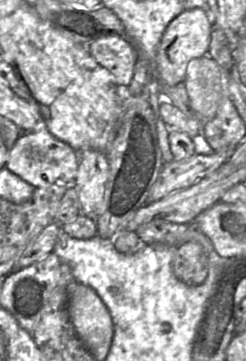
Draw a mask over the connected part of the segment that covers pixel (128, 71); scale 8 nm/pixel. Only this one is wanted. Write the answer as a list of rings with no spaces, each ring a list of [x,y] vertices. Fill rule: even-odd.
[[[107,36],[91,42],[87,49],[95,61],[113,76],[116,85],[127,86],[134,74],[138,51],[125,36]]]

